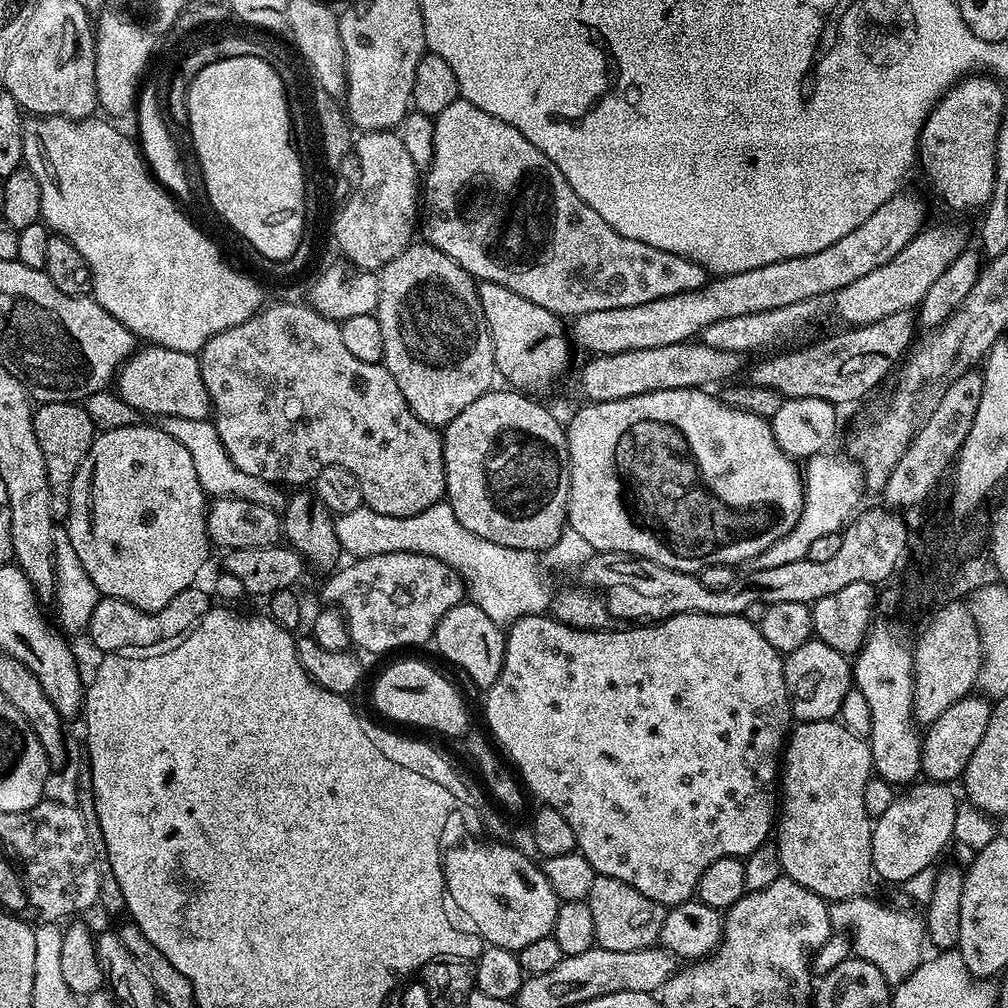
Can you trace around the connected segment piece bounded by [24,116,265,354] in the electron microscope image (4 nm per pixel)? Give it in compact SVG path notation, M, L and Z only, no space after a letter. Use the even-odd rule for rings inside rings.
M42 116L39 118L28 118L24 122L24 164L38 178L38 186L42 186L42 210L40 215L43 223L47 224L49 229L55 235L64 236L86 258L88 269L92 275L91 295L122 326L126 326L132 335L141 341L147 342L152 346L169 348L170 350L182 350L183 352L199 353L214 334L222 334L222 330L230 330L230 326L238 326L246 322L256 312L259 312L265 303L264 292L248 276L243 276L236 268L231 268L224 261L222 253L216 249L216 244L200 228L195 228L190 221L184 217L184 212L175 204L177 201L157 181L154 179L135 139L123 136L118 129L107 119L96 120L89 118L87 120L71 120L65 116Z

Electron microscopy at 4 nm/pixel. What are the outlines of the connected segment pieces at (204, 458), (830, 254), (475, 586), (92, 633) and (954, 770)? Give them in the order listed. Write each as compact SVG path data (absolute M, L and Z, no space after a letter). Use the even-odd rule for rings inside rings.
M165 416L162 420L162 427L166 434L170 434L170 438L178 438L178 442L186 446L186 451L190 453L190 459L194 462L194 470L198 470L198 482L209 497L236 496L240 500L258 502L267 508L277 510L284 508L286 496L280 493L283 491L277 485L268 484L250 474L242 474L242 470L238 470L238 466L230 462L230 454L226 454L216 433L215 423L211 419L195 420L194 418Z
M901 190L891 196L858 230L850 230L846 238L838 238L826 250L818 250L818 254L806 254L798 258L786 258L782 262L774 262L770 266L758 266L758 270L742 270L738 274L716 276L709 279L703 288L695 288L693 292L679 292L673 296L654 298L654 302L642 302L638 306L622 306L610 310L590 310L590 314L575 317L570 324L570 340L582 351L592 356L609 356L626 350L650 350L653 346L674 346L691 341L702 334L706 326L714 322L722 322L722 318L738 318L738 314L758 314L762 310L776 310L778 306L792 306L794 302L809 300L815 296L828 296L842 290L842 286L850 286L858 278L870 274L870 270L878 270L902 246L906 246L925 227L924 204L916 196L911 196L907 190Z
M441 502L422 510L422 514L413 516L391 516L378 514L374 509L361 506L358 510L341 512L335 517L338 542L341 549L349 557L373 556L374 554L394 554L395 552L420 552L424 556L439 556L446 558L448 563L460 573L466 589L466 596L471 603L477 604L490 618L490 622L501 626L511 626L523 616L539 616L549 611L554 595L553 589L548 589L548 580L540 573L536 565L537 553L498 546L486 538L478 538L478 534L470 534L458 518L454 518L454 510L446 502Z
M200 586L182 590L175 598L170 598L166 606L157 612L143 612L130 602L122 602L113 596L105 596L94 606L94 614L90 614L90 622L86 633L92 639L94 647L100 654L117 656L157 656L174 650L174 646L182 646L184 639L196 629L196 623L207 614L210 601Z
M969 694L962 697L954 706L950 706L933 724L927 725L920 741L920 770L929 781L952 782L952 779L963 777L966 766L970 762L970 754L974 754L974 746L982 740L982 734L986 734L986 726L992 717L992 704L983 695Z

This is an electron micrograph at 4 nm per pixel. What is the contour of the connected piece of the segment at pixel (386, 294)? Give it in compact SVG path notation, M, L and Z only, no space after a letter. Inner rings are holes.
M413 242L398 258L379 269L380 290L374 315L382 326L382 361L384 369L398 382L402 398L418 419L433 426L447 426L470 402L486 395L498 373L494 362L492 335L482 314L477 281L454 258L442 254L433 244Z

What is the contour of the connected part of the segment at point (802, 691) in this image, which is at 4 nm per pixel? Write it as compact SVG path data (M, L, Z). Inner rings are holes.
M815 638L784 656L784 677L792 715L797 721L806 723L836 720L848 691L851 693L854 688L849 657Z

